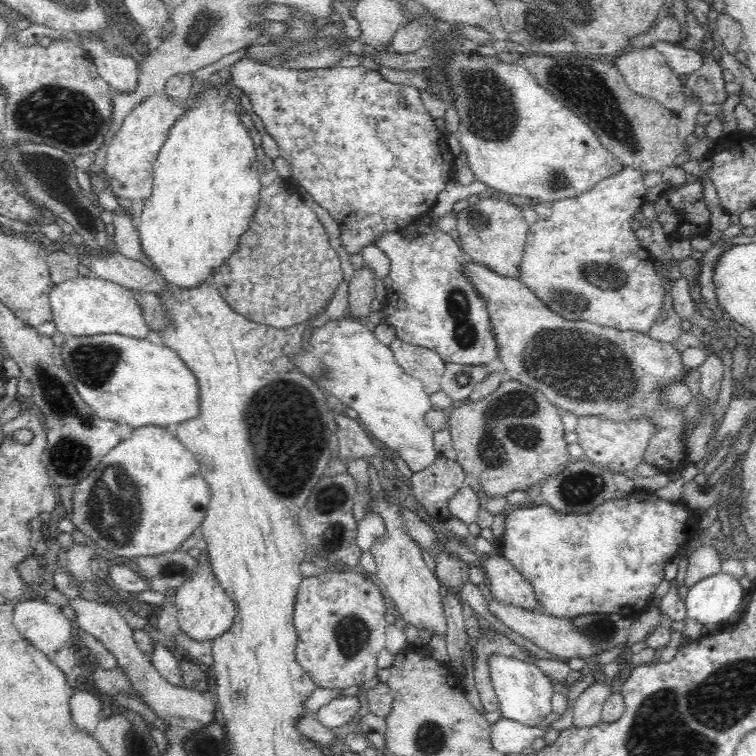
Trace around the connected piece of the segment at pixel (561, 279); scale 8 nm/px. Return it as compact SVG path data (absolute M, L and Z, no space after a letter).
M624 166L618 174L604 178L598 184L595 184L588 192L575 196L574 198L564 198L564 200L556 200L551 203L552 214L548 218L538 219L535 224L529 226L527 241L524 247L523 257L520 262L520 278L530 290L534 291L538 298L548 306L552 312L572 321L588 321L600 326L612 327L625 331L636 330L638 332L647 333L648 329L656 324L656 319L661 317L660 309L662 308L664 298L664 287L662 287L662 279L656 274L655 259L650 254L648 248L640 245L636 239L636 233L632 230L634 222L634 214L639 212L645 204L643 195L646 192L646 187L643 182L644 173Z

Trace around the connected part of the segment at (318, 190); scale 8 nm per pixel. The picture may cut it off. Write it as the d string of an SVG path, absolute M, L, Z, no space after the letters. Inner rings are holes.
M249 57L237 60L231 66L230 84L235 93L243 93L248 96L252 104L254 118L258 118L268 133L279 146L279 153L291 168L291 182L302 186L314 200L328 211L332 219L336 221L341 230L340 240L347 254L358 254L362 252L364 246L374 244L382 234L386 232L400 233L403 229L417 221L421 216L430 216L438 194L446 188L446 184L452 180L454 174L454 164L456 157L450 150L447 138L443 138L442 133L436 126L437 120L424 106L421 92L412 86L400 86L391 84L384 80L378 71L371 71L363 65L356 67L342 67L339 64L330 68L312 68L310 70L294 70L284 66L271 67L266 64L257 63ZM400 98L404 99L404 106L400 103Z

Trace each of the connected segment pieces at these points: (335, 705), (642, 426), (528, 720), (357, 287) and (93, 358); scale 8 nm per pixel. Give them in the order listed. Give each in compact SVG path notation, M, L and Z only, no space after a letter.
M356 695L336 697L318 710L316 719L324 726L336 728L343 724L354 723L360 708Z
M600 416L579 417L575 431L578 435L577 444L584 450L587 461L623 474L632 474L636 466L643 462L648 444L656 432L656 425L648 417L629 420L628 423L614 423L614 420Z
M492 654L488 658L490 678L500 704L500 714L510 720L526 726L538 727L540 722L552 713L554 687L550 677L542 673L534 664L528 664L517 658L506 658L501 654Z
M366 264L354 272L348 283L347 316L363 321L372 312L370 304L375 299L374 280L376 279L378 278L375 278L371 268L368 268Z
M116 333L94 334L94 336L66 334L60 348L76 390L94 414L102 420L116 420L118 424L128 424L132 428L154 426L173 429L176 425L200 417L200 403L198 403L200 389L196 375L175 350L161 344L154 337L132 338Z

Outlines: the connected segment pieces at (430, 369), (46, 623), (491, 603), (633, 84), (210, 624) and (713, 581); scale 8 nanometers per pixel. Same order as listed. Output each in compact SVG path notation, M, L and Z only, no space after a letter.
M398 337L389 344L389 347L403 371L408 376L418 379L428 394L441 390L445 362L436 351L410 344Z
M41 598L14 601L14 626L46 654L52 655L64 646L70 636L70 622L60 606Z
M485 578L483 582L478 584L478 587L482 590L484 599L486 599L486 603L488 603L488 609L492 611L492 614L502 620L502 623L508 626L508 628L511 628L514 632L518 632L518 634L528 638L528 640L531 640L536 645L540 646L540 648L544 648L544 650L562 658L571 659L574 657L582 657L590 661L593 661L596 655L604 652L604 649L596 645L588 635L582 633L582 631L578 631L578 629L572 625L570 619L558 618L545 614L544 612L530 612L519 606L504 604L491 597L489 585L489 581Z
M653 46L642 47L642 49L638 48L636 51L627 50L618 54L615 67L621 72L622 77L624 77L628 89L636 94L657 100L662 106L665 106L675 114L684 108L687 98L682 91L681 80L679 80L676 72L668 66L666 57Z
M202 551L197 560L199 560L197 574L190 580L186 580L180 588L176 588L174 596L176 598L177 620L180 630L184 631L184 634L192 640L198 642L213 641L214 638L228 632L230 626L234 624L236 605L214 576L208 553Z
M720 571L688 588L687 616L702 624L720 624L736 612L746 593L736 577Z

